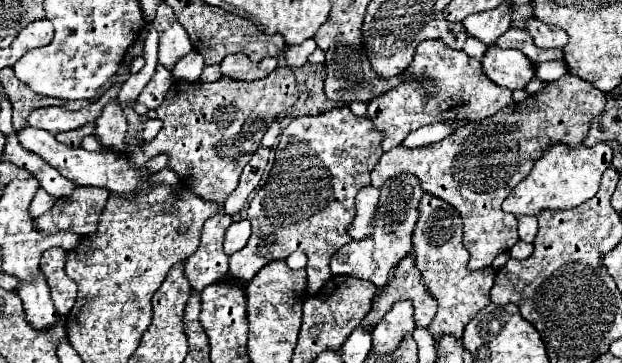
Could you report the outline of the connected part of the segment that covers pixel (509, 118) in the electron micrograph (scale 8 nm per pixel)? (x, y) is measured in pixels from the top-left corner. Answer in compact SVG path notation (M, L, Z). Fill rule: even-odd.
M564 74L556 82L546 82L544 90L528 96L524 102L512 102L482 122L460 126L452 136L420 146L396 146L382 154L372 170L372 186L380 188L386 178L408 172L420 178L422 190L452 204L464 222L464 246L470 252L470 270L490 268L500 252L508 252L518 242L516 216L500 208L510 190L530 174L534 162L546 152L546 146L564 142L578 146L586 138L590 118L602 112L606 94L592 82L574 74Z

